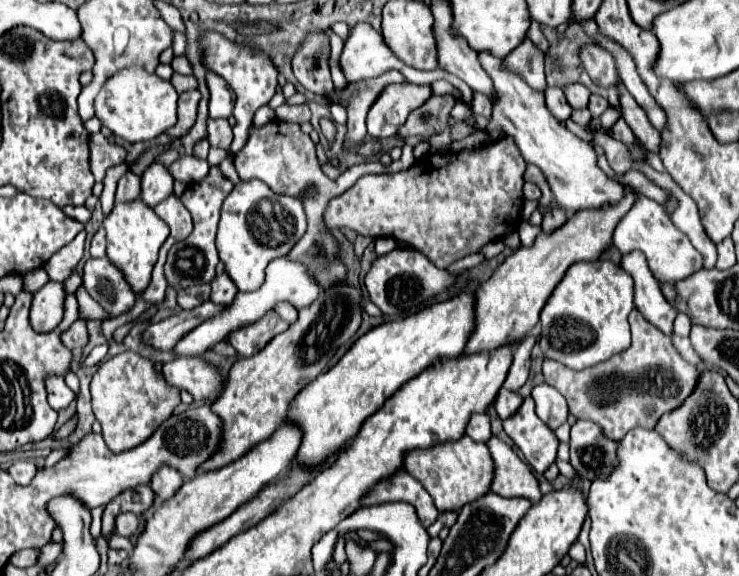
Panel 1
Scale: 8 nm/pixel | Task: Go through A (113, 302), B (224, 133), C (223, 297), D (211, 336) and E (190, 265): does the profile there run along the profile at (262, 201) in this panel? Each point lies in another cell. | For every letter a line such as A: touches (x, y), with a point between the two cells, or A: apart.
A: apart
B: apart
C: touches (232, 280)
D: touches (264, 276)
E: touches (218, 221)

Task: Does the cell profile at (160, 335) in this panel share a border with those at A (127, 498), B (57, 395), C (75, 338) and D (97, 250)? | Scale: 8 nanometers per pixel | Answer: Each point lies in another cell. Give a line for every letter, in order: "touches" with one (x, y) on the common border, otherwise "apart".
A: apart
B: apart
C: apart
D: apart

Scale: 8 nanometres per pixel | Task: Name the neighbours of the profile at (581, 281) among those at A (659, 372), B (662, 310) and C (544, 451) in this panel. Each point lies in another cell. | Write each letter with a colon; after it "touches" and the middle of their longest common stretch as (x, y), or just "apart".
A: touches (602, 360)
B: touches (633, 282)
C: apart

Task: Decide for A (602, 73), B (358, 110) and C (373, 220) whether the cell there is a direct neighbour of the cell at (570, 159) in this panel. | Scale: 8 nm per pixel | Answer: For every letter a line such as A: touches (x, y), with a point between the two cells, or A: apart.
A: apart
B: apart
C: touches (517, 148)

